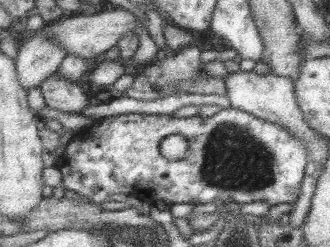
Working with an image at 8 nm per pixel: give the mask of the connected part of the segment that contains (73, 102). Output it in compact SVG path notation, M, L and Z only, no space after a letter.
M61 71L51 75L43 83L42 88L48 105L55 109L69 111L69 113L81 113L91 105L87 91L75 81L63 77Z

